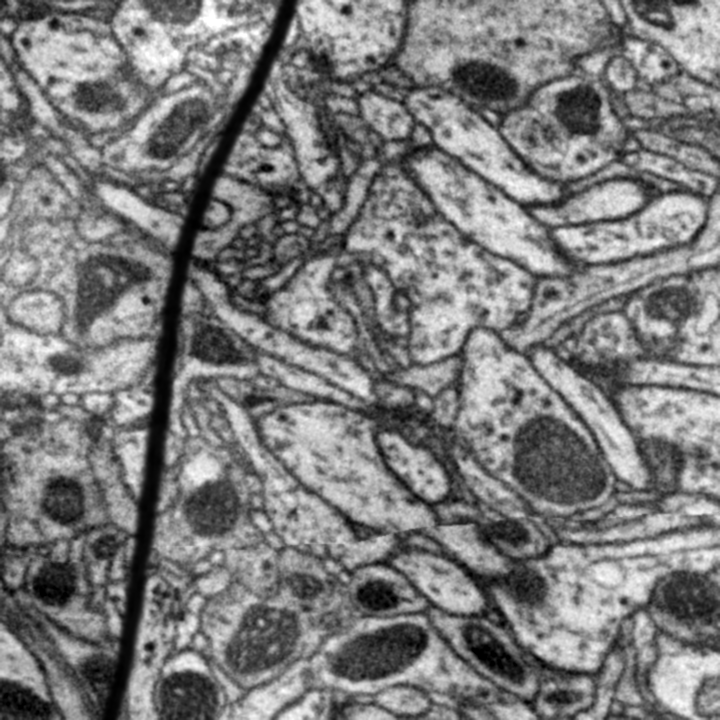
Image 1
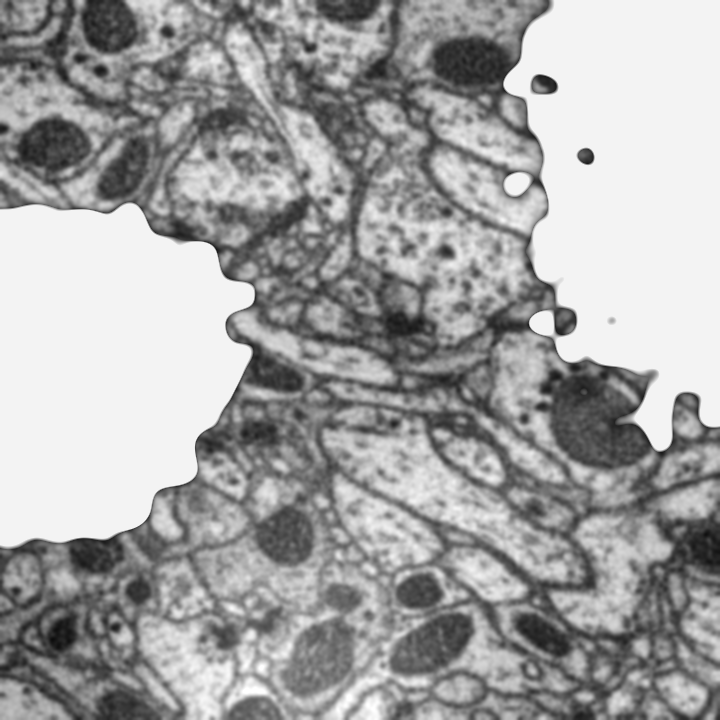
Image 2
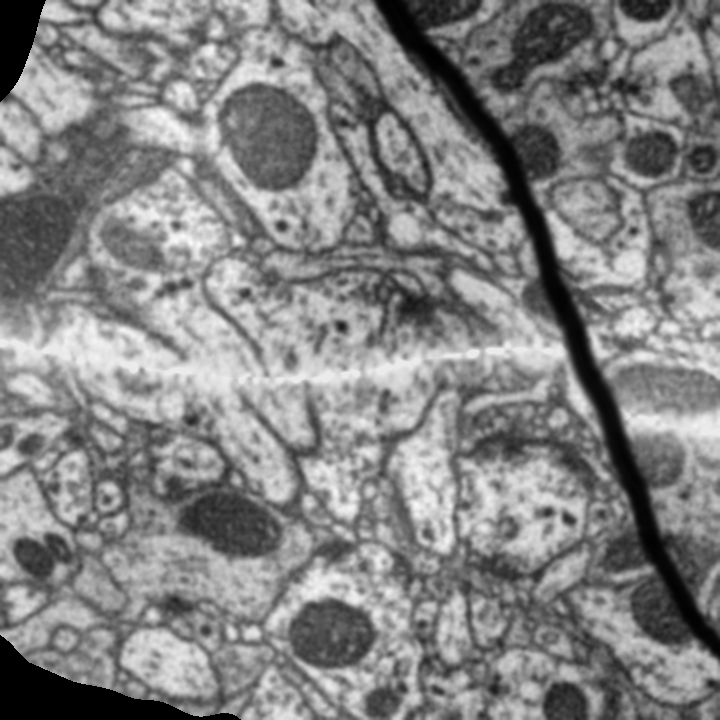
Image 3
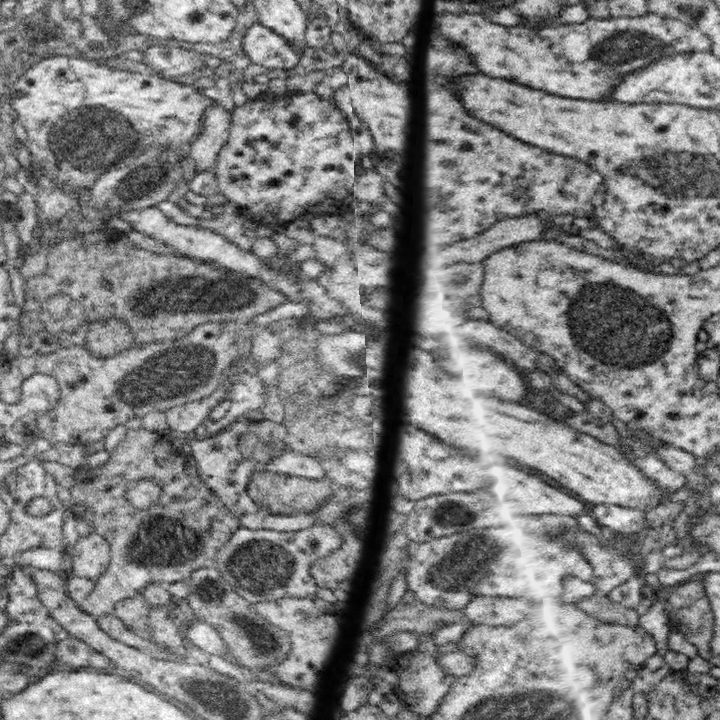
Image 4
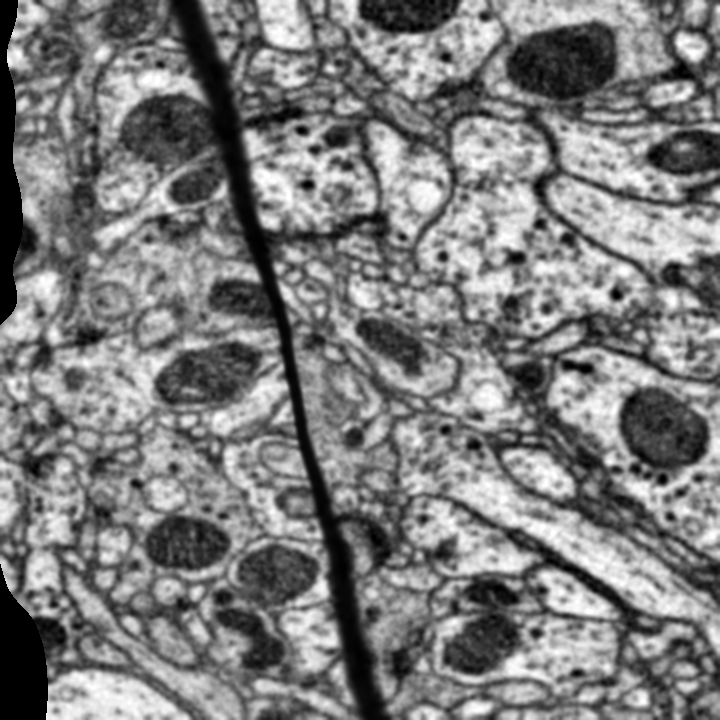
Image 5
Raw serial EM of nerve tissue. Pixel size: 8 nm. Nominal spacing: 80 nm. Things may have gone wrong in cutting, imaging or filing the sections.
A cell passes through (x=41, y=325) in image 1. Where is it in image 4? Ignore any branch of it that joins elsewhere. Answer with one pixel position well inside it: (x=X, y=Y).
(x=107, y=338)

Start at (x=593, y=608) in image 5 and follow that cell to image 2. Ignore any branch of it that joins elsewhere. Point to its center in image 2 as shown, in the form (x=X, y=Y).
(x=493, y=580)

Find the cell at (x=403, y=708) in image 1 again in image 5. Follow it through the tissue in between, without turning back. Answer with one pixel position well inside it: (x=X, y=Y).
(x=520, y=694)

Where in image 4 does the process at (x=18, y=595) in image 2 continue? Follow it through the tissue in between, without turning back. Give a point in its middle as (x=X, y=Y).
(x=91, y=555)

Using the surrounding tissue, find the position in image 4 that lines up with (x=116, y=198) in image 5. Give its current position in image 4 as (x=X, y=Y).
(x=51, y=208)

